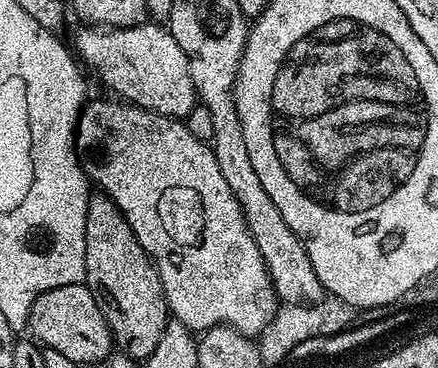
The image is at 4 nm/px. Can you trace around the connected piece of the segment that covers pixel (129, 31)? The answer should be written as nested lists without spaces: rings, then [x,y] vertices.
[[[147,20],[140,26],[102,29],[86,24],[81,28],[83,30],[72,41],[81,65],[104,85],[111,86],[119,99],[133,102],[160,116],[179,120],[189,118],[190,111],[196,106],[196,95],[188,60],[165,25]]]

